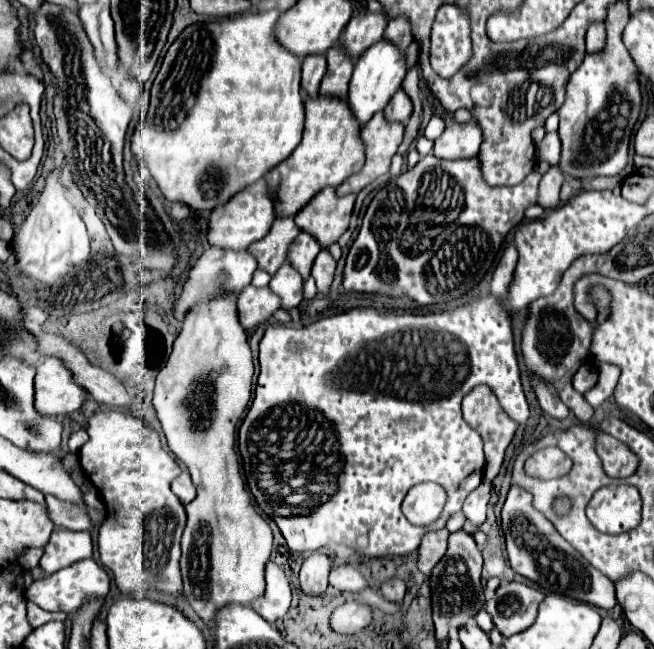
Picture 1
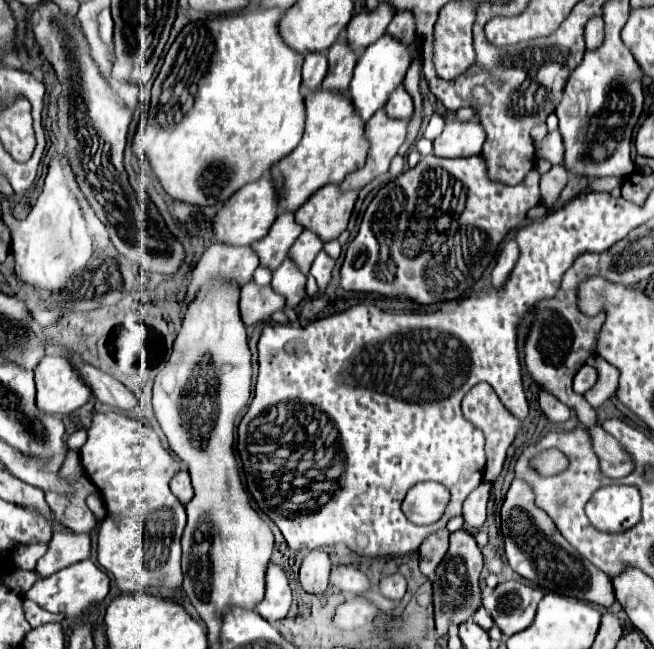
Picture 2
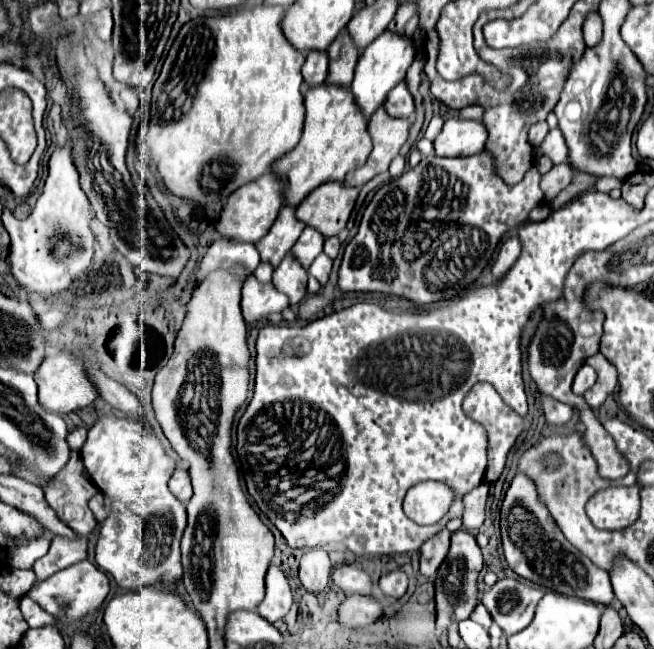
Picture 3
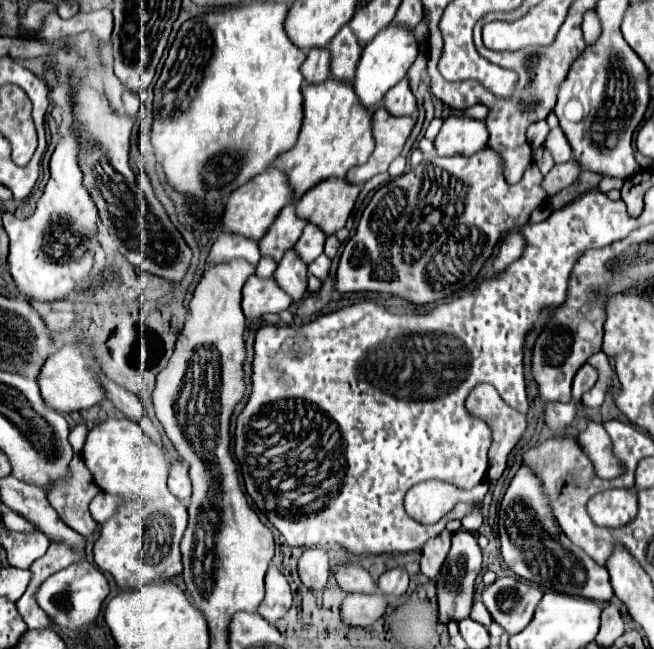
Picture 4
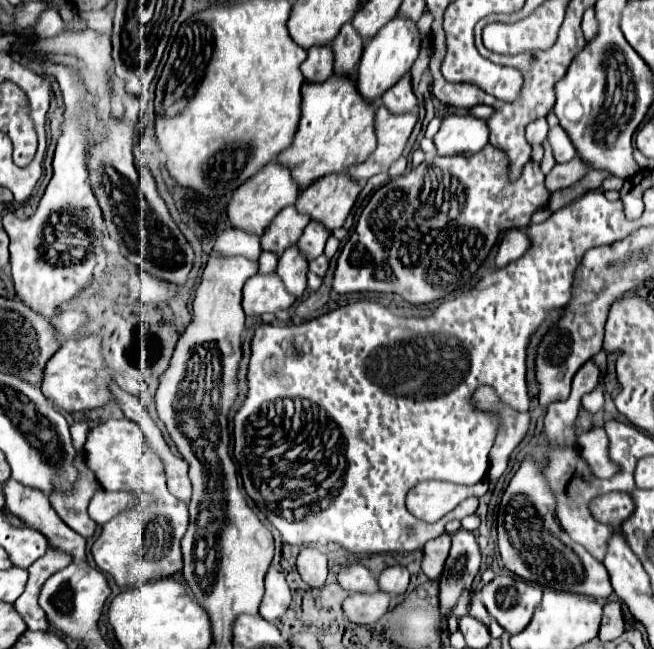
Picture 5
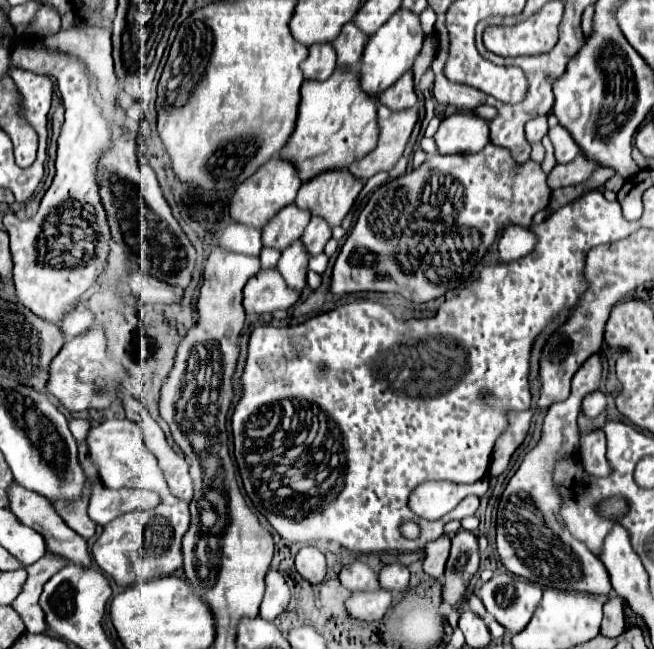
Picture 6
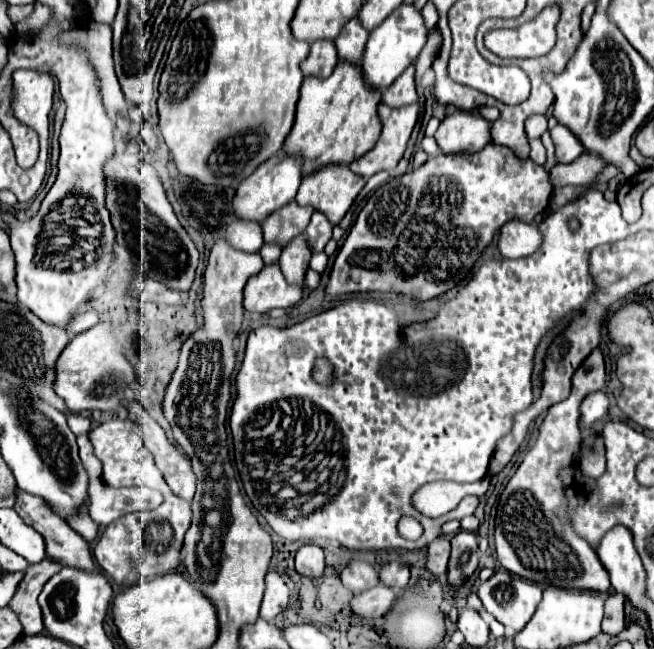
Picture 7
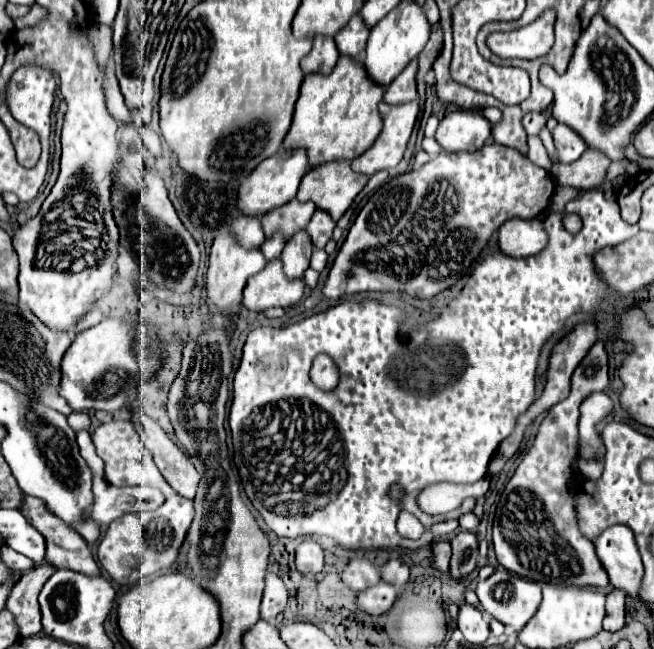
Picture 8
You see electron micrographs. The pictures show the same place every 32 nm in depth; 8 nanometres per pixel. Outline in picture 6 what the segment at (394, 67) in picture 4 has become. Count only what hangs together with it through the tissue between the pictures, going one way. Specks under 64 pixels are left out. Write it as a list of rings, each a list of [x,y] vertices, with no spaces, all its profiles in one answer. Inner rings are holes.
[[[398,10],[376,34],[372,34],[372,38],[368,38],[366,48],[364,48],[364,56],[360,60],[360,84],[362,90],[368,96],[380,96],[386,88],[390,88],[406,70],[412,68],[420,48],[424,42],[424,34],[420,28],[420,18],[412,16],[412,12],[404,12]]]

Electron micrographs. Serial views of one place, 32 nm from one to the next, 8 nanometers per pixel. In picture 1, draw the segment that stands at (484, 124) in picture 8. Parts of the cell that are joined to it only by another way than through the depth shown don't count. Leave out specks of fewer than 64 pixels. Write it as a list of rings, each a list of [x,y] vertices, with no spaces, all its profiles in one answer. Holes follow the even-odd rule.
[[[450,122],[442,136],[434,142],[434,156],[444,160],[464,160],[478,156],[482,132],[476,122],[458,124]]]

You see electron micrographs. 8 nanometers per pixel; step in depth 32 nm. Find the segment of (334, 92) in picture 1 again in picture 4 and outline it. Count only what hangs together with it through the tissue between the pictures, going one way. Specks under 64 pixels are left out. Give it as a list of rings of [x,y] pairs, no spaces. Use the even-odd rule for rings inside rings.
[[[342,28],[340,36],[336,36],[336,40],[332,40],[328,50],[330,50],[330,58],[332,58],[330,60],[330,76],[338,82],[350,84],[354,80],[354,70],[356,70],[360,52],[362,52],[352,30]]]

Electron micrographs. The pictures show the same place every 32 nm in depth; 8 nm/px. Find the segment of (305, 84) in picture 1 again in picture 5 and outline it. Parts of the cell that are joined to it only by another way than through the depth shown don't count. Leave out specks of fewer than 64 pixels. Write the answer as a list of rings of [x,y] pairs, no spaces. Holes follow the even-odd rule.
[[[316,46],[308,50],[308,58],[302,62],[302,74],[306,82],[324,82],[332,76],[332,50],[328,46]]]

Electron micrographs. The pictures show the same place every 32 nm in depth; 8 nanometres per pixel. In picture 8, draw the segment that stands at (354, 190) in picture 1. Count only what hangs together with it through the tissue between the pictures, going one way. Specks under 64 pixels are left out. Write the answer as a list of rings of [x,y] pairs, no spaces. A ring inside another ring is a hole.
[[[418,100],[402,106],[390,106],[380,102],[380,114],[384,128],[374,146],[366,150],[360,158],[350,162],[354,172],[372,176],[380,170],[394,168],[402,160],[414,122],[418,118]]]

